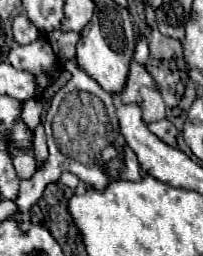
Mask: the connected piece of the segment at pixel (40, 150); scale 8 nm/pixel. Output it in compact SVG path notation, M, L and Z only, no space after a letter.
M39 125L35 129L35 139L33 139L33 151L35 151L35 159L37 159L37 165L41 165L45 159L47 159L47 143L45 143L45 131L43 131L43 125Z

